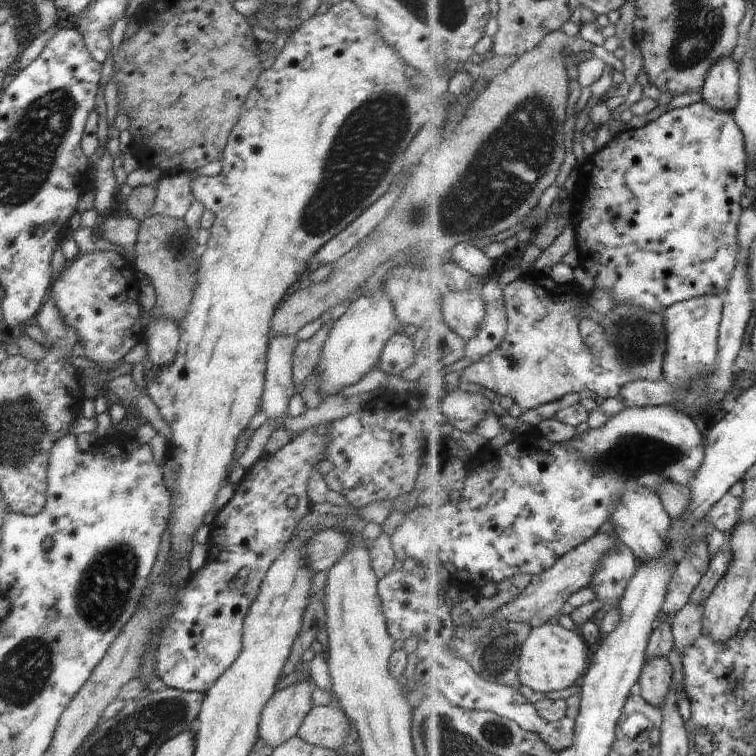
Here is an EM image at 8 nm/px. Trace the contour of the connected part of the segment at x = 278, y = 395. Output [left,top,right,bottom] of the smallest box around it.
[261,335,297,418]

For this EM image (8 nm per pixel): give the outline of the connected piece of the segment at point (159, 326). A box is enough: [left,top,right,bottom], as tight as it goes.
[146,317,178,369]

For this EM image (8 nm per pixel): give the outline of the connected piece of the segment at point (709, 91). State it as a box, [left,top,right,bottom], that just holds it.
[703,56,741,112]

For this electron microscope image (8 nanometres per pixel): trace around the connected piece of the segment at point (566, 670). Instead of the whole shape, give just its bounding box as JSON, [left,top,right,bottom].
[519,623,590,694]

